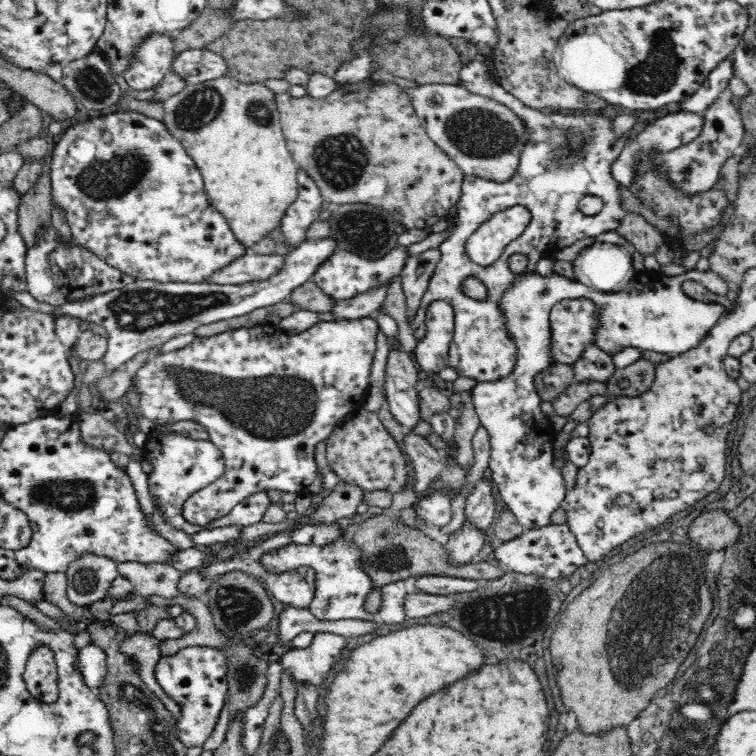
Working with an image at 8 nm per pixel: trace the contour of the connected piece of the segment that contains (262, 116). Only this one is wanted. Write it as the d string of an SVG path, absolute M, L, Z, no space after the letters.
M220 76L220 78L214 78L206 82L188 83L185 85L178 94L172 95L163 102L164 115L163 123L167 127L167 130L171 135L179 139L180 143L183 143L183 147L192 158L192 161L196 164L196 167L201 172L204 184L203 189L208 197L208 202L211 204L211 208L214 208L217 212L225 218L225 221L229 224L238 242L241 242L248 251L251 251L251 246L254 246L256 242L260 242L262 238L268 237L268 234L280 226L288 206L298 198L299 182L297 181L297 164L292 157L292 153L286 146L286 139L282 134L282 127L279 121L279 112L275 101L275 94L268 89L262 82L240 82L235 77Z

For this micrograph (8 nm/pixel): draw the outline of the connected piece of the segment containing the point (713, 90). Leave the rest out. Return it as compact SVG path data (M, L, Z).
M730 55L708 74L696 93L680 102L680 111L703 115L722 93L727 92L728 82L734 77L734 65L732 65L732 55Z

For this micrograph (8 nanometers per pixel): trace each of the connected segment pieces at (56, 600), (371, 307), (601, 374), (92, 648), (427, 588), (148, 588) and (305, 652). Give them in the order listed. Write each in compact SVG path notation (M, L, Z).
M64 572L45 573L43 593L45 600L63 610L65 614L74 616L76 620L81 620L86 614L86 610L76 606L68 597L66 592L67 576Z
M390 282L380 283L354 298L335 301L330 312L339 316L338 320L346 321L373 316L385 301L388 286Z
M588 344L582 357L573 364L575 382L607 382L616 373L612 355L596 344Z
M91 642L78 650L78 671L84 677L84 683L91 689L97 690L104 684L106 676L106 655L103 646Z
M424 575L418 577L415 586L420 592L433 595L460 594L460 592L472 592L478 590L480 583L472 579L451 577L448 575Z
M117 562L117 572L133 584L137 597L116 602L109 613L111 618L142 608L147 596L156 594L170 600L179 594L178 581L181 573L171 564Z
M331 632L313 633L307 648L294 649L279 657L283 672L290 672L294 682L322 686L332 674L332 666L342 662L348 638Z

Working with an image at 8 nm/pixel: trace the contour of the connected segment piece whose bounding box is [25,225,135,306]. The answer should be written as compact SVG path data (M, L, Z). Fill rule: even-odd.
M46 225L37 234L36 244L27 250L25 256L25 271L27 291L38 300L38 302L44 302L50 306L64 306L64 304L72 304L72 302L90 300L92 296L98 296L98 294L104 294L104 292L110 292L112 290L120 290L120 288L128 287L134 282L134 277L108 265L102 259L96 257L96 253L84 247L80 247L74 238L70 240L70 244L64 243L62 238L58 235L58 232L52 225Z

